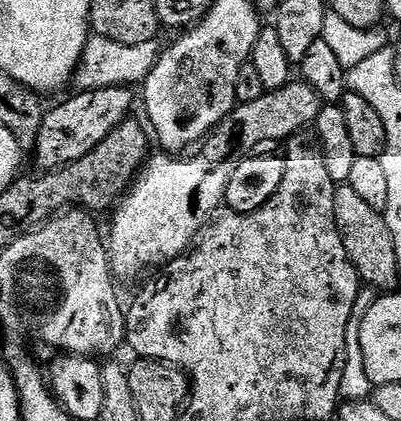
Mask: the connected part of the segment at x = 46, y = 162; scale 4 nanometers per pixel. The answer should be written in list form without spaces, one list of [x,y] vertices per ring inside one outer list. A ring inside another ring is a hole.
[[[110,87],[109,89],[85,89],[77,92],[77,97],[64,101],[45,112],[42,127],[38,131],[34,156],[44,171],[60,169],[63,165],[90,155],[114,127],[118,127],[129,118],[132,109],[133,90],[128,87]]]

